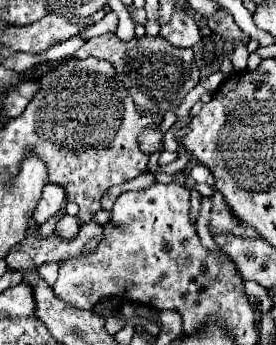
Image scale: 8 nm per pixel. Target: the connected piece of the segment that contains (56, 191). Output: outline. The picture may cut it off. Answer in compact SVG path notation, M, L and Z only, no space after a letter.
M45 185L41 201L33 213L33 219L37 225L43 225L49 217L57 215L65 203L65 193L59 185Z

